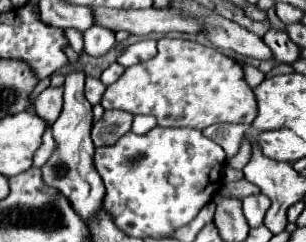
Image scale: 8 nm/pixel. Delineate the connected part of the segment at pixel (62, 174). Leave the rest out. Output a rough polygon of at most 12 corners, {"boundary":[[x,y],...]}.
{"boundary":[[85,73],[65,77],[65,105],[53,123],[57,149],[41,167],[83,217],[105,187],[93,167],[93,111]]}

